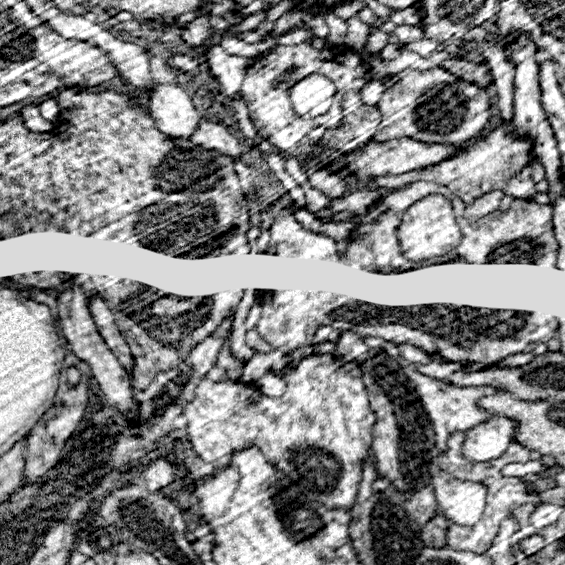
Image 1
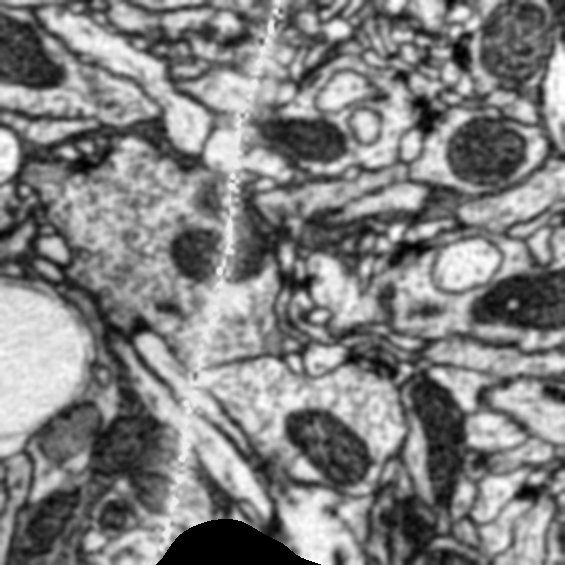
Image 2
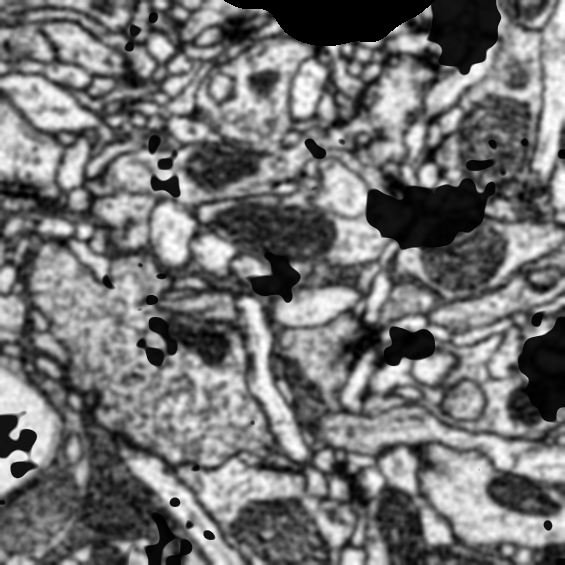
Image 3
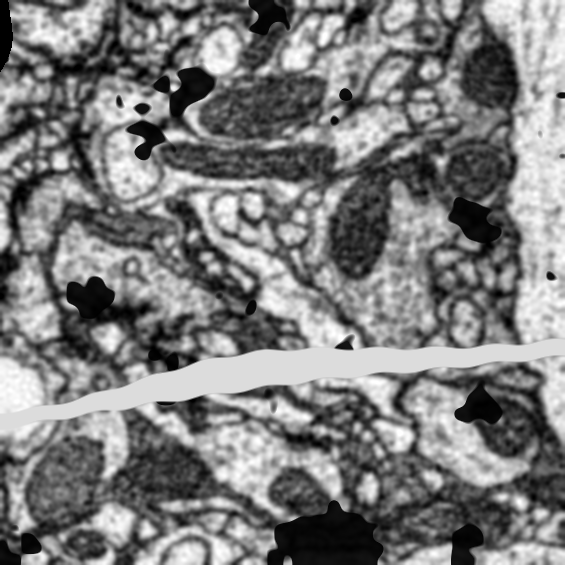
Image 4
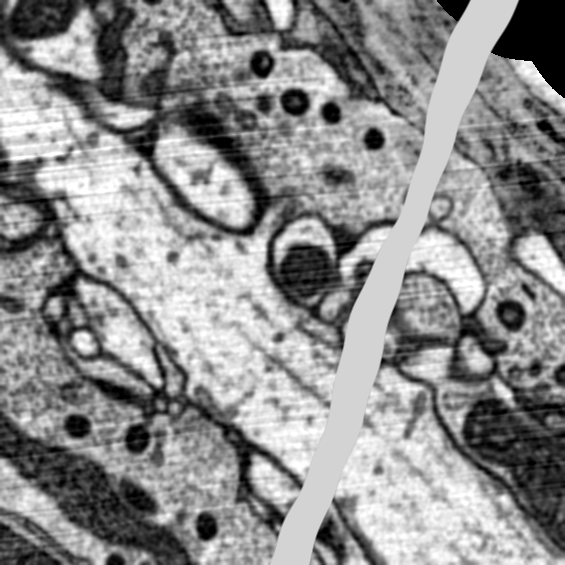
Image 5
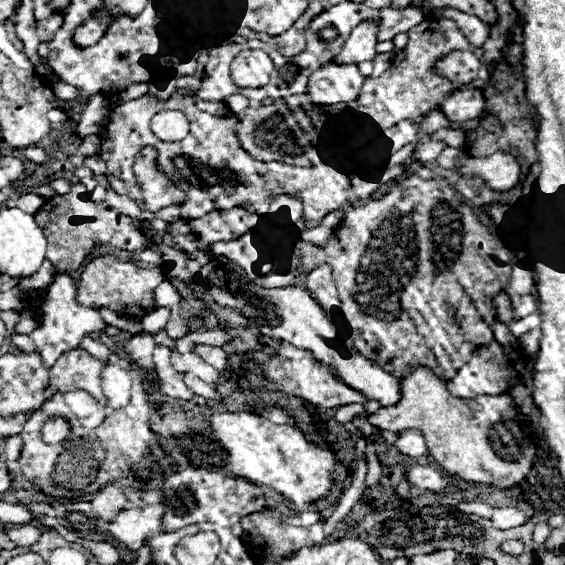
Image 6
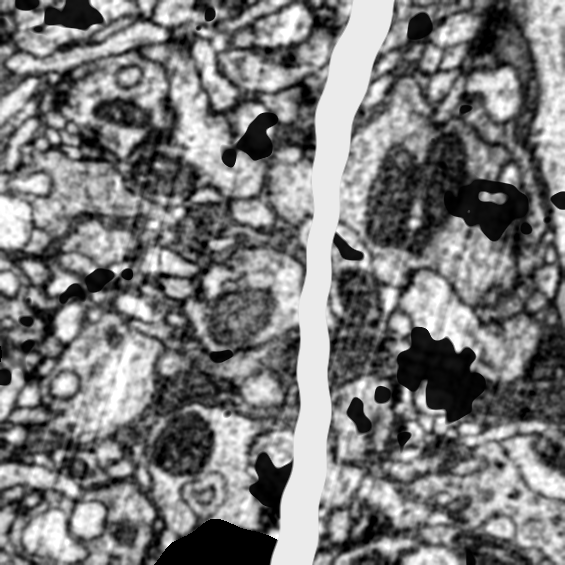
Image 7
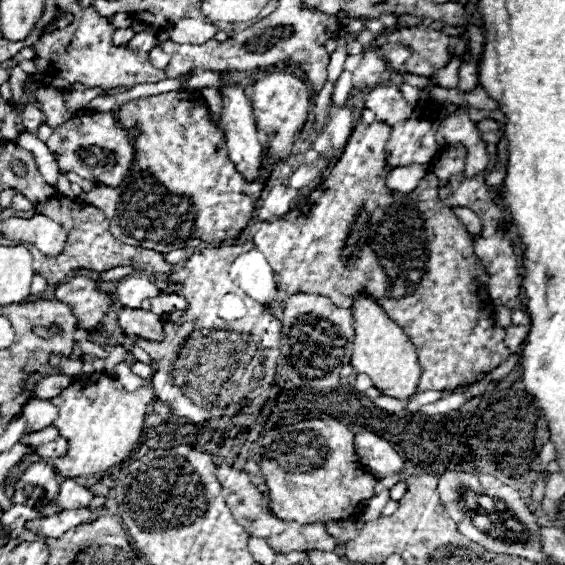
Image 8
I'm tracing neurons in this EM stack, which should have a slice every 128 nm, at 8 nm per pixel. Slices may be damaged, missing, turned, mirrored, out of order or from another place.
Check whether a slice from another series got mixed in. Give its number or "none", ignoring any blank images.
5

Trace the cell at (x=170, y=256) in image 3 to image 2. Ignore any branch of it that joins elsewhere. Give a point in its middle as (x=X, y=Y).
(x=187, y=123)

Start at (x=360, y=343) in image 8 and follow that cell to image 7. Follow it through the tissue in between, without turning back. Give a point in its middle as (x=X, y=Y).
(x=499, y=352)

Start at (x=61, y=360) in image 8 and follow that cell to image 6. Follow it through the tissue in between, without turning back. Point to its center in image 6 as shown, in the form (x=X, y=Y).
(x=9, y=427)

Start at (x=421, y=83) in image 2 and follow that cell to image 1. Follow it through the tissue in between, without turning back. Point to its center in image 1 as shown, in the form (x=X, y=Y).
(x=425, y=47)

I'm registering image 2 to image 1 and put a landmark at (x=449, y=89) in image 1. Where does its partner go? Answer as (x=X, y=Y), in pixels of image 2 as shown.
(x=495, y=134)

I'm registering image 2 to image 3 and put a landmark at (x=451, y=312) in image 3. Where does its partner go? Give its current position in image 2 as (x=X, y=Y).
(x=477, y=211)

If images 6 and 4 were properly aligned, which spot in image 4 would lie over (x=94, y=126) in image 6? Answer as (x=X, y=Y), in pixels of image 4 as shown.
(x=58, y=111)

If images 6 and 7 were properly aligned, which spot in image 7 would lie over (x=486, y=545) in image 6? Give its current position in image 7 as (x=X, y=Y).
(x=522, y=460)

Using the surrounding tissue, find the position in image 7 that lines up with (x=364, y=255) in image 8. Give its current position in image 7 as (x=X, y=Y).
(x=398, y=202)

